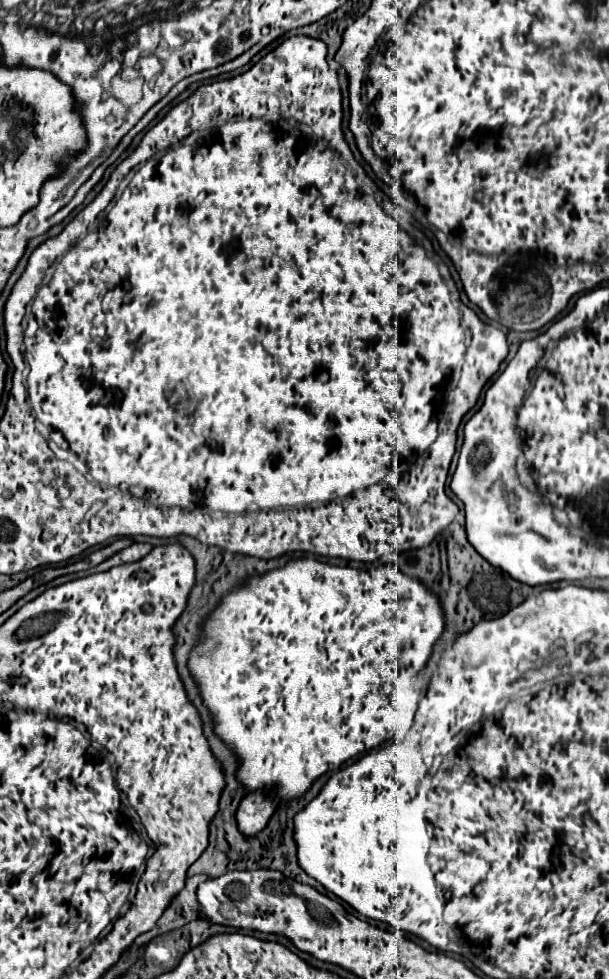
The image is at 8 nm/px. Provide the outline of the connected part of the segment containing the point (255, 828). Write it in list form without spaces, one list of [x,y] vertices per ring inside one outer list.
[[[248,793],[242,799],[236,813],[240,833],[244,837],[254,837],[256,833],[260,833],[266,827],[274,809],[276,809],[276,803],[270,797],[262,793]]]

